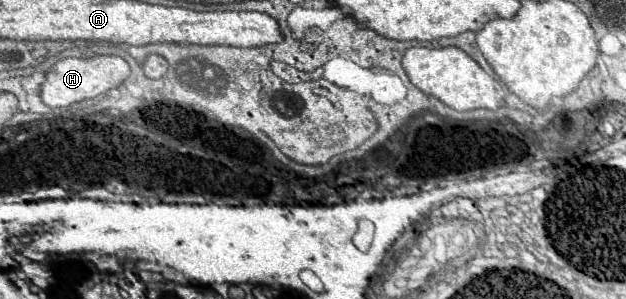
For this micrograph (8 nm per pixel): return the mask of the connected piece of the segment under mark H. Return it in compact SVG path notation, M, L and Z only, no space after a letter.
M95 55L91 59L61 59L57 61L45 75L45 81L41 83L41 97L43 103L49 107L67 107L83 99L97 97L117 85L121 85L129 77L131 69L129 63L119 55Z

